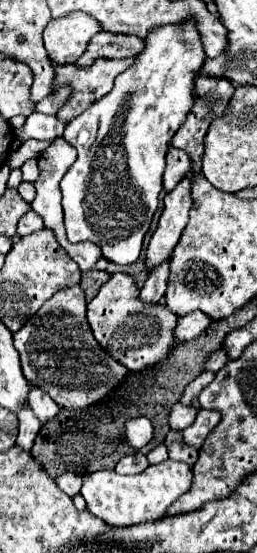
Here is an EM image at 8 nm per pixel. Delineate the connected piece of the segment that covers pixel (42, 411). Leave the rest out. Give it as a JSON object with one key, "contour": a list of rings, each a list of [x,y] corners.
{"contour":[[[31,386],[31,394],[27,396],[27,402],[31,404],[33,412],[37,414],[37,418],[41,422],[49,422],[61,408],[47,396],[43,394],[43,390],[39,390],[37,386]]]}

